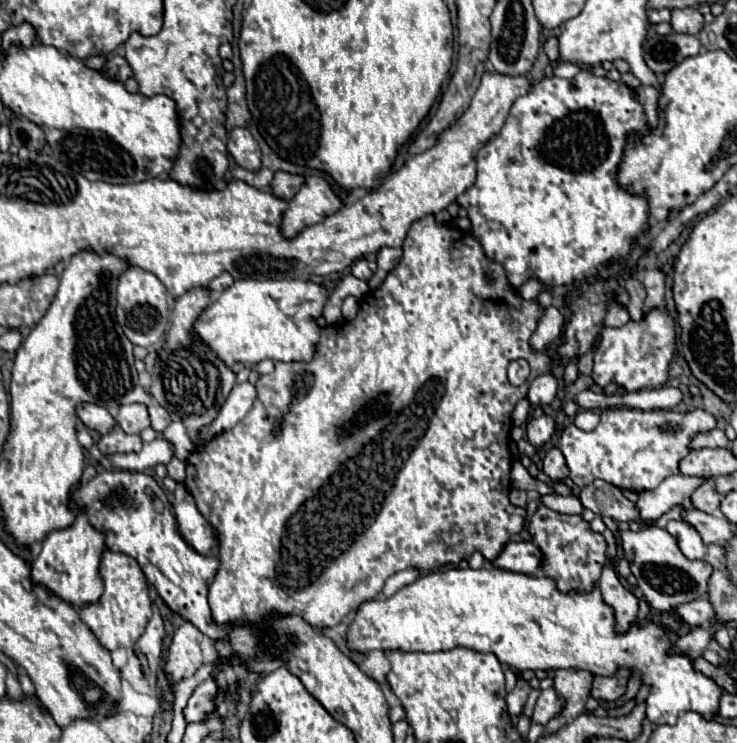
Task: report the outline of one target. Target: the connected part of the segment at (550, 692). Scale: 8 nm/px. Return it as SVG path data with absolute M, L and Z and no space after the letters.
M553 687L541 691L537 703L535 703L535 709L533 709L533 717L531 717L531 723L541 723L545 725L551 717L555 717L563 707L563 701L561 697L555 693Z

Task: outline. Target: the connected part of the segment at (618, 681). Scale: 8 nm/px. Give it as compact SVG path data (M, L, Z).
M619 671L615 677L595 677L591 697L597 701L613 701L625 693L625 685L629 681L627 671Z

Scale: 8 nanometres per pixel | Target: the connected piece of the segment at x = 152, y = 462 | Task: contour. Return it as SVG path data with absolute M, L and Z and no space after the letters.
M155 439L151 443L145 443L139 453L107 455L107 459L113 461L113 467L129 471L145 471L149 467L155 467L157 463L167 465L171 457L173 457L173 447L165 439Z

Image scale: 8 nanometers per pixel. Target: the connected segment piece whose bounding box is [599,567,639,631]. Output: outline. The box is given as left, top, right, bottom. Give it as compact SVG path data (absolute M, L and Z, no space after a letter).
M603 567L603 573L599 577L599 587L601 587L605 603L615 609L617 631L627 631L639 611L637 597L623 587L623 583L613 567Z

